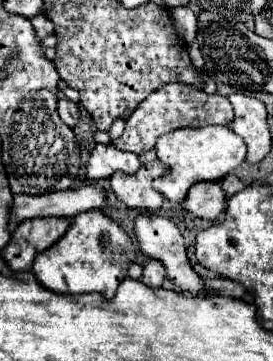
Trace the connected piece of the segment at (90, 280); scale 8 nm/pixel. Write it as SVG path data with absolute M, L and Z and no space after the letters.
M85 211L71 221L67 233L53 247L35 257L33 273L43 287L57 293L101 293L105 299L113 299L135 255L137 249L133 241L111 217L101 211Z

